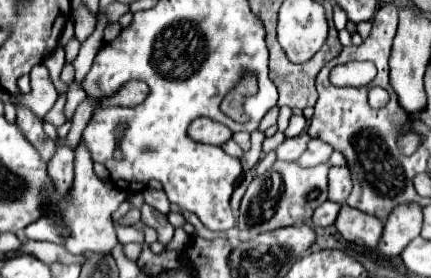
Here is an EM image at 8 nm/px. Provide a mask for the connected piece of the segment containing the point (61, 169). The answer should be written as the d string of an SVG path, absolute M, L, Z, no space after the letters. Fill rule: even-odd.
M57 145L55 155L49 161L49 177L57 189L59 197L67 195L67 189L71 189L73 183L73 161L75 161L75 153L71 147L67 145Z

